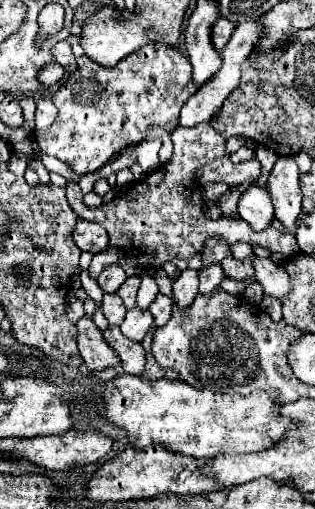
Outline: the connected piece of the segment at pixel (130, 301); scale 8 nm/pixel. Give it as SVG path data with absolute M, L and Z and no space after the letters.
M141 275L128 277L128 279L124 281L124 285L118 289L118 295L122 297L122 301L124 301L126 309L132 309L132 307L136 307L136 293L138 293L140 281L142 281Z

